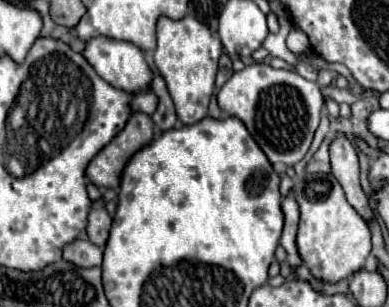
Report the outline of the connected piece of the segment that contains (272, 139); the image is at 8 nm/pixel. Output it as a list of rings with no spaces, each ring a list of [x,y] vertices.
[[[254,63],[236,71],[218,91],[218,107],[240,121],[252,133],[270,163],[294,165],[298,163],[314,137],[320,123],[324,97],[316,83],[300,77],[292,69],[274,69],[266,63]]]

